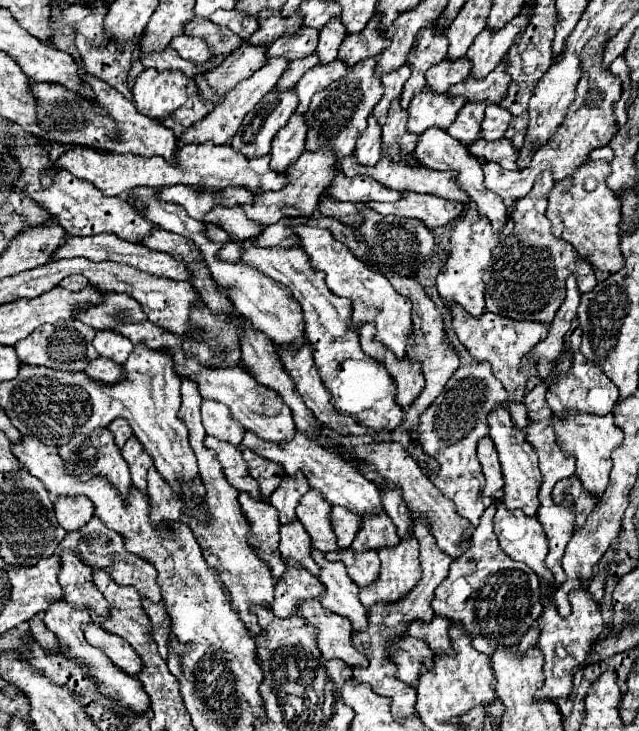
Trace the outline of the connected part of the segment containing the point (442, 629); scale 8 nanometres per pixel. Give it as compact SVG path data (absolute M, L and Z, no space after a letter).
M435 616L435 620L431 620L431 624L411 624L409 636L423 640L435 654L437 652L453 654L455 650L451 646L449 628L451 628L451 620L443 620L441 616Z

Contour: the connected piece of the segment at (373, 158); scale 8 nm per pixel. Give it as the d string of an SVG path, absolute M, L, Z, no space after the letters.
M369 116L369 126L359 136L357 148L355 148L355 158L357 158L359 164L373 166L381 158L381 152L379 152L379 132L381 132L381 126L377 124L377 120L373 116Z

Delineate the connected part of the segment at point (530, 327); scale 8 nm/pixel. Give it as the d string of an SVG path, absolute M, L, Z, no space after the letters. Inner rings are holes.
M455 308L455 312L451 312L451 318L453 318L453 330L455 330L459 342L477 360L487 360L493 366L495 378L503 384L503 388L509 394L507 408L511 412L513 424L517 428L525 428L529 424L529 418L527 418L527 410L523 404L523 396L525 396L525 382L529 378L529 372L519 372L519 362L541 338L547 336L549 324L531 322L531 320L513 320L513 318L493 314L493 312L485 312L481 318L467 318L465 320L463 308ZM465 336L467 336L467 340L465 340Z

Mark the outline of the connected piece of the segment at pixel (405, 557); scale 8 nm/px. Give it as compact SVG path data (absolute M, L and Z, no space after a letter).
M415 538L401 540L401 544L395 548L385 548L383 552L379 552L379 558L381 574L377 582L359 592L359 600L367 610L383 600L397 602L405 598L421 580L419 542Z

